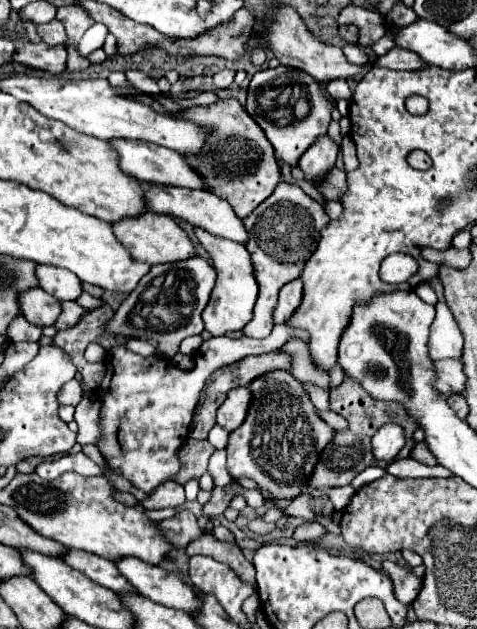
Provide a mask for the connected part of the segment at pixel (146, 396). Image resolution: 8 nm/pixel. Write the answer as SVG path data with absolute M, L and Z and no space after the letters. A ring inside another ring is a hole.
M274 325L272 333L266 339L230 339L230 337L212 337L202 343L198 351L198 361L192 371L182 371L168 357L152 355L140 357L126 349L126 345L114 345L108 349L106 357L106 377L100 385L102 411L100 427L102 437L98 443L100 453L112 469L120 469L126 479L132 481L144 493L152 493L160 483L168 481L170 475L178 473L178 449L188 437L196 399L204 387L204 381L218 367L236 363L250 355L262 355L282 349L288 339L300 339L308 343L308 333L292 325ZM122 427L122 439L118 441L118 431Z

